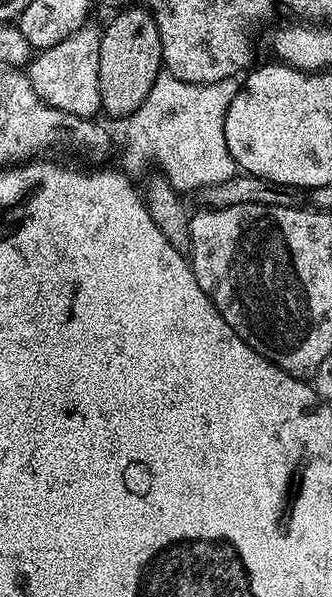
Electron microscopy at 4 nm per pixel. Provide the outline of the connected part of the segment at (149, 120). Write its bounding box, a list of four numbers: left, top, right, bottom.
[121,72,239,194]

